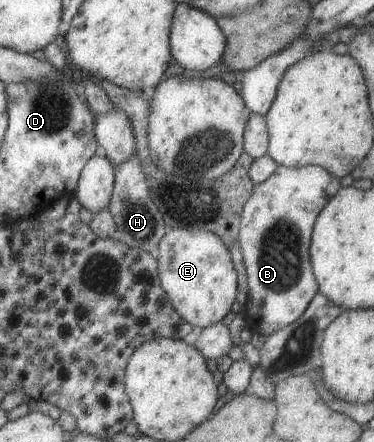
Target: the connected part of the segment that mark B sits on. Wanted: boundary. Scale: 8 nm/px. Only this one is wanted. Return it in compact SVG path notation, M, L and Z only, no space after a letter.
M278 165L269 178L254 186L248 201L243 205L237 235L247 278L248 296L243 309L246 323L243 324L248 324L252 333L270 336L276 330L294 322L306 310L318 291L309 258L311 231L320 210L336 194L338 188L341 188L339 179L317 165L298 168Z

